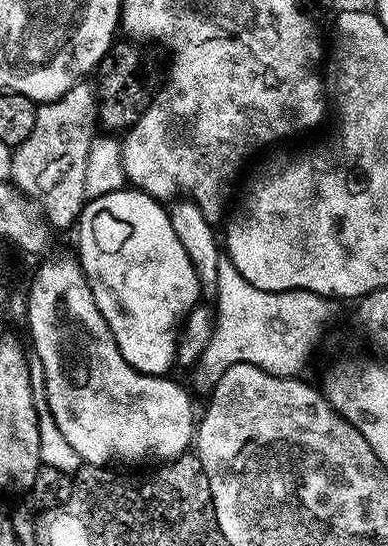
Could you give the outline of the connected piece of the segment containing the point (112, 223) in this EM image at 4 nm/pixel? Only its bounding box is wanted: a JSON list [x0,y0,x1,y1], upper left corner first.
[77,190,201,376]

